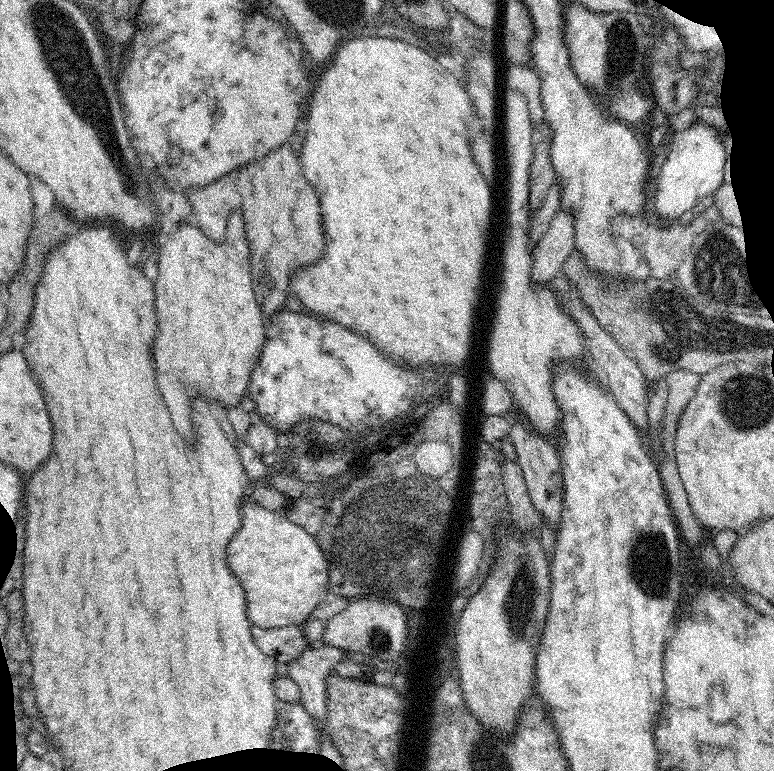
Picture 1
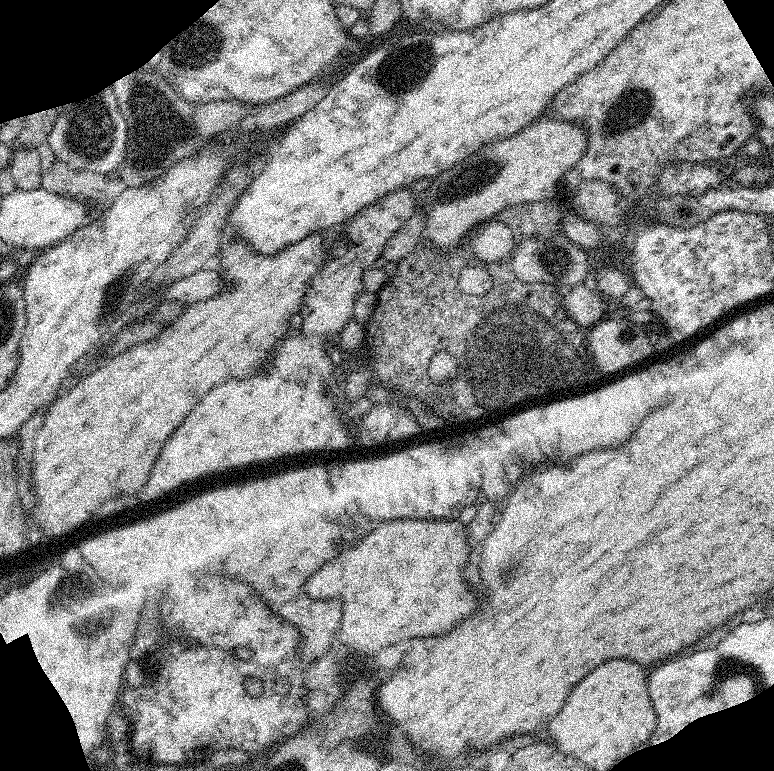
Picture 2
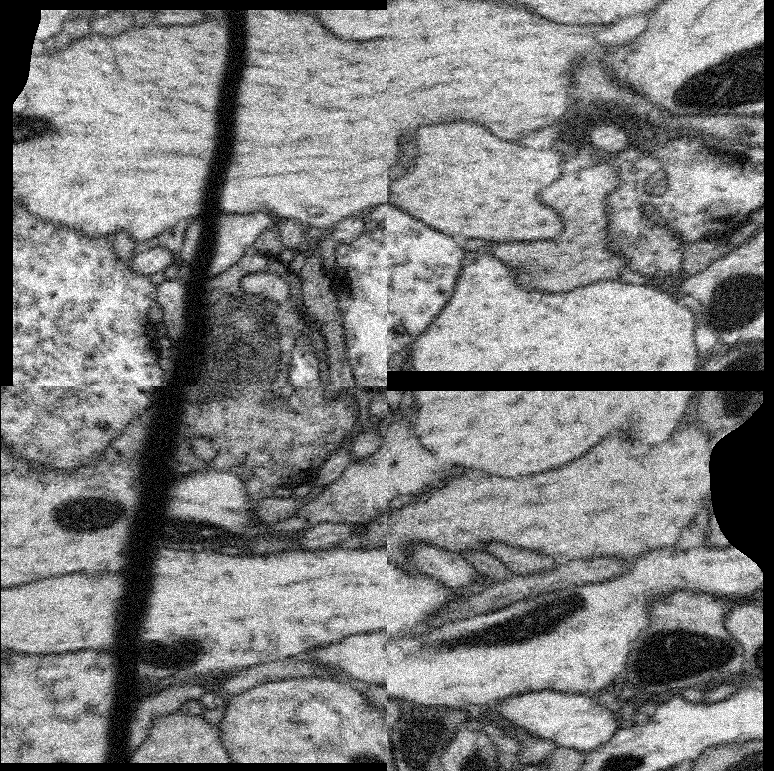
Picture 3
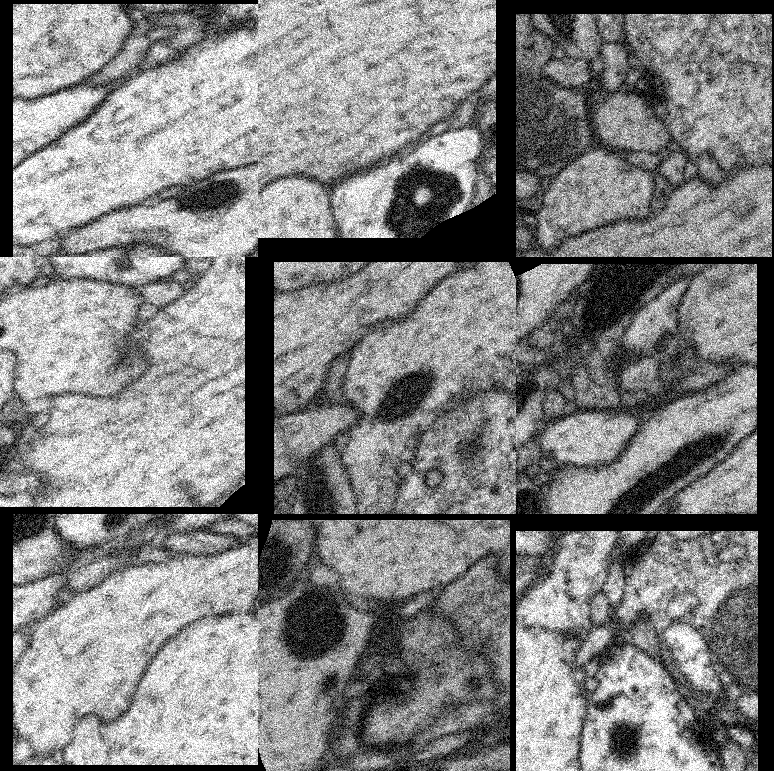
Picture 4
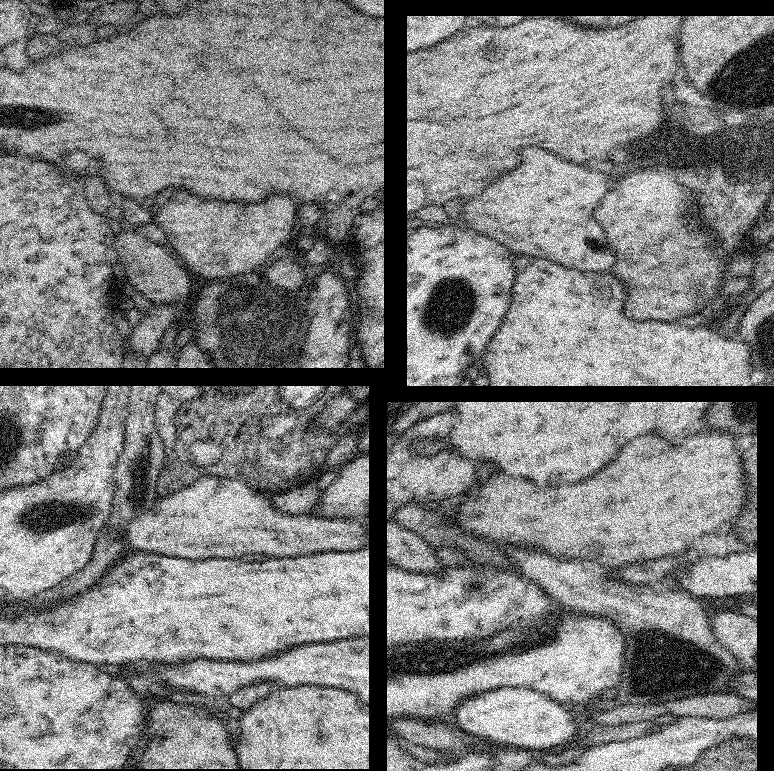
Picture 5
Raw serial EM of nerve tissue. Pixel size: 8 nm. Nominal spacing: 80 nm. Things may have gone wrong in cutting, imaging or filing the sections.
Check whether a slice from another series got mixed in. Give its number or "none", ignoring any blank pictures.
none

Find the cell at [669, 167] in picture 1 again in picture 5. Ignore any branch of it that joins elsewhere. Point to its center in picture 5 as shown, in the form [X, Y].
[515, 717]

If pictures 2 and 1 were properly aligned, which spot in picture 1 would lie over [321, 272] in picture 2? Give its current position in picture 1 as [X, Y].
[506, 389]

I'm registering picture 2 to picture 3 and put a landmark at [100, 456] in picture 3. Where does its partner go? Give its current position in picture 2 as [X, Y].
[637, 180]

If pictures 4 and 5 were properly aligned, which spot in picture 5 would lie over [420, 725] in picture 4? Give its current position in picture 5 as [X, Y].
[747, 202]

